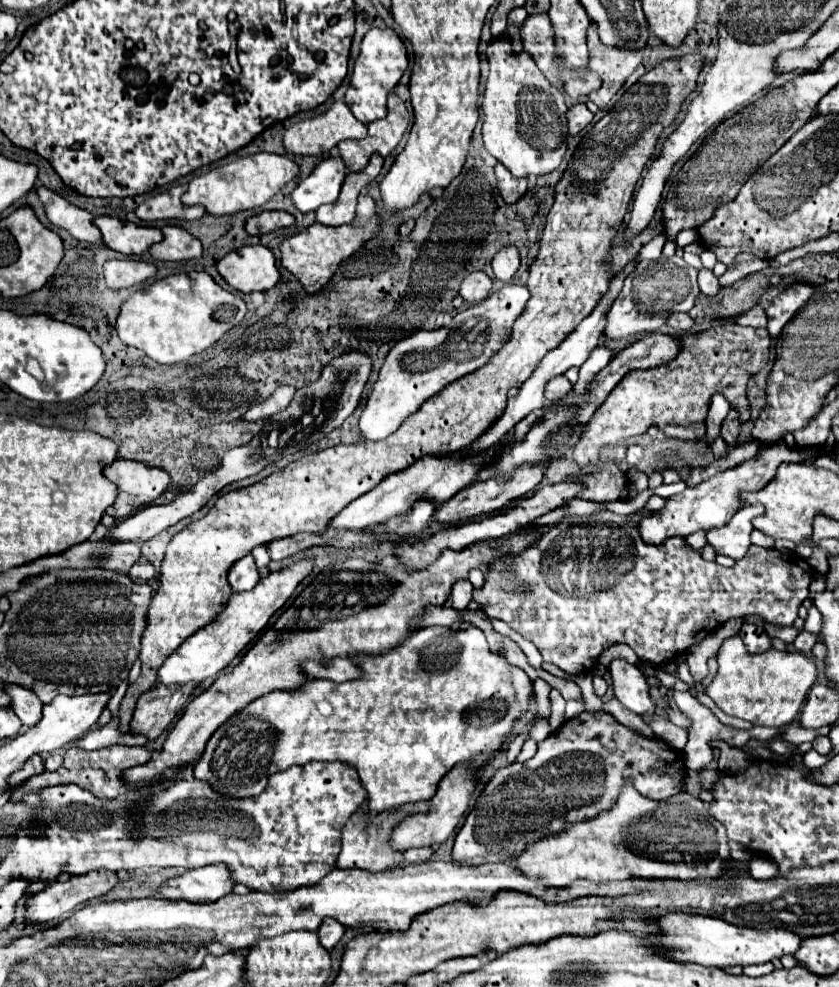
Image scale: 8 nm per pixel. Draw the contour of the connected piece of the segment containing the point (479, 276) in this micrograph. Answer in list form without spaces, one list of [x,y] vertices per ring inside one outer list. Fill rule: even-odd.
[[[473,271],[469,277],[465,277],[465,281],[461,283],[459,295],[467,301],[467,303],[479,303],[483,299],[487,299],[487,295],[493,289],[493,281],[483,273],[483,271]]]

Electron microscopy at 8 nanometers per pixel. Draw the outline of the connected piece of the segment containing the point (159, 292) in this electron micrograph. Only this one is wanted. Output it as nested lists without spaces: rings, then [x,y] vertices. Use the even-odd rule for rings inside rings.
[[[193,271],[193,273],[175,273],[169,275],[165,279],[159,279],[155,283],[151,283],[147,289],[135,291],[123,305],[121,305],[121,313],[117,317],[115,329],[119,333],[119,339],[125,345],[137,347],[141,351],[145,351],[153,361],[163,363],[163,365],[171,365],[171,363],[179,363],[189,359],[195,353],[201,353],[205,349],[209,349],[215,341],[219,341],[219,337],[223,333],[227,333],[235,323],[239,323],[243,319],[243,315],[247,313],[245,301],[229,291],[225,291],[223,287],[219,287],[211,275],[203,273],[203,271]]]

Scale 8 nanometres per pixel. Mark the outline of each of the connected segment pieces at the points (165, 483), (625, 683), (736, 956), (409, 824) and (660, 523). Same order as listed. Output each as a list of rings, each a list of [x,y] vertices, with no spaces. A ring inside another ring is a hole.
[[[115,459],[109,467],[103,469],[103,475],[117,485],[117,499],[107,509],[107,515],[121,519],[133,509],[153,503],[169,487],[169,473],[157,467],[143,465],[139,461]]]
[[[613,659],[609,671],[611,671],[615,697],[627,709],[631,709],[639,715],[653,717],[655,707],[649,697],[649,685],[647,685],[643,673],[635,665],[629,665],[625,659]]]
[[[667,913],[663,921],[659,921],[661,933],[657,937],[651,937],[661,949],[667,949],[667,953],[675,953],[675,957],[683,957],[683,961],[699,963],[705,967],[719,967],[725,969],[729,965],[755,965],[755,963],[767,963],[775,957],[783,957],[789,953],[795,953],[795,949],[801,947],[801,937],[787,929],[747,929],[737,927],[727,921],[719,921],[713,917],[699,917],[691,913]]]
[[[457,765],[455,769],[451,769],[439,783],[437,793],[429,799],[429,809],[427,813],[417,813],[407,817],[405,821],[401,821],[399,825],[395,825],[393,833],[391,833],[391,847],[397,851],[407,851],[411,847],[433,847],[439,845],[443,841],[449,839],[449,835],[455,831],[459,819],[463,817],[463,813],[469,807],[469,795],[473,793],[477,783],[475,771],[471,771],[467,765]]]
[[[783,439],[769,443],[765,447],[765,453],[739,463],[733,469],[725,469],[721,473],[717,473],[715,477],[701,481],[695,487],[687,487],[683,493],[673,495],[667,499],[667,505],[657,511],[653,517],[643,519],[643,525],[639,527],[643,541],[651,543],[651,545],[659,545],[663,539],[667,537],[687,537],[699,529],[715,529],[715,527],[723,527],[729,523],[729,519],[743,507],[741,501],[741,493],[743,491],[759,491],[763,489],[777,473],[777,467],[781,463],[801,463],[801,461],[809,461],[809,459],[817,459],[823,455],[823,447],[811,447],[811,449],[791,449]]]

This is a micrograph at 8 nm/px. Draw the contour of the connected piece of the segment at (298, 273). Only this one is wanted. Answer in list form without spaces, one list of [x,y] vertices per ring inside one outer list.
[[[363,193],[359,195],[359,203],[357,203],[357,211],[355,211],[357,219],[365,219],[359,225],[343,225],[343,227],[327,227],[321,223],[313,223],[309,227],[305,227],[303,231],[299,231],[297,235],[287,237],[281,245],[281,265],[293,273],[297,277],[297,281],[303,285],[303,289],[313,295],[317,293],[323,285],[327,285],[327,281],[333,277],[337,265],[351,257],[369,237],[373,237],[377,233],[377,215],[375,215],[375,203],[373,199]]]

